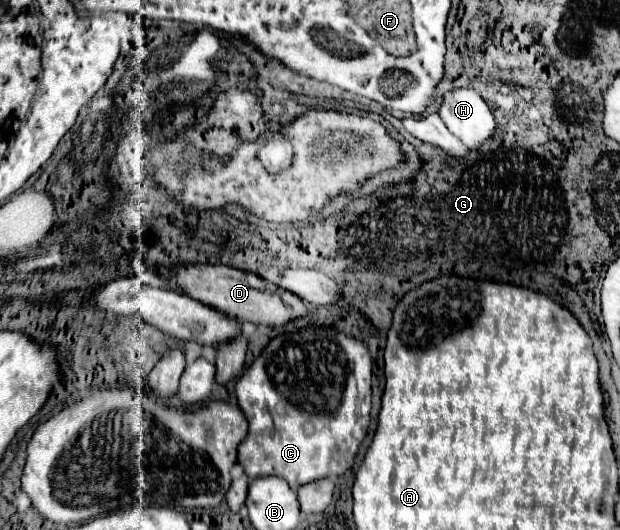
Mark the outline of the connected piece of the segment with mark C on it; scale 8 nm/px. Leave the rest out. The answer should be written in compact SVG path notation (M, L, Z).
M307 328L297 334L285 334L275 338L235 386L237 404L249 420L249 434L239 446L239 464L243 466L245 474L251 480L275 474L285 478L291 488L299 488L311 480L327 476L335 478L345 474L353 466L353 460L371 423L372 377L369 350L363 342L357 342L355 338L337 334L327 328Z

